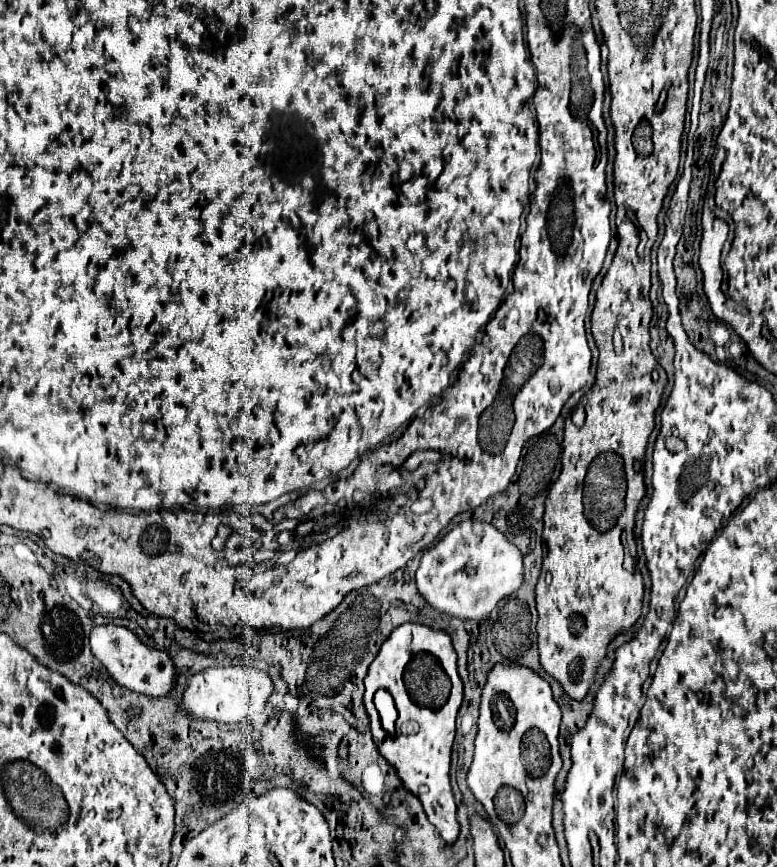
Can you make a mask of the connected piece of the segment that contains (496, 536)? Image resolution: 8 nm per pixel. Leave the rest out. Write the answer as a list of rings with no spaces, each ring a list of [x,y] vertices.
[[[461,521],[455,525],[443,539],[439,539],[431,549],[427,549],[421,557],[421,565],[417,569],[417,589],[419,593],[441,613],[461,617],[461,619],[487,619],[489,613],[505,599],[515,597],[517,589],[523,583],[523,555],[519,549],[503,537],[503,533],[491,523],[479,523],[479,533],[475,531],[473,521]]]

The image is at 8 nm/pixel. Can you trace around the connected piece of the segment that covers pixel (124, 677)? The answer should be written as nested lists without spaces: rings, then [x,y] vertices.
[[[99,625],[99,627],[95,627],[91,631],[91,649],[93,649],[93,655],[105,665],[105,669],[123,687],[127,687],[131,691],[137,691],[137,693],[151,695],[151,697],[169,695],[173,691],[175,669],[173,669],[171,657],[165,651],[157,651],[157,649],[147,647],[129,629],[117,627],[117,625]]]

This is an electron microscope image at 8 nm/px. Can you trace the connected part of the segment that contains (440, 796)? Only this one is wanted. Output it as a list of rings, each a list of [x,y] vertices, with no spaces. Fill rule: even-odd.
[[[403,623],[391,631],[375,661],[369,665],[363,699],[367,713],[373,713],[373,693],[379,687],[391,691],[399,713],[397,735],[395,739],[387,739],[383,727],[371,727],[373,741],[379,753],[395,767],[405,789],[421,801],[427,819],[435,825],[445,843],[453,843],[459,835],[457,805],[449,783],[455,715],[463,699],[463,683],[455,661],[457,655],[449,633],[435,631],[421,623]]]

